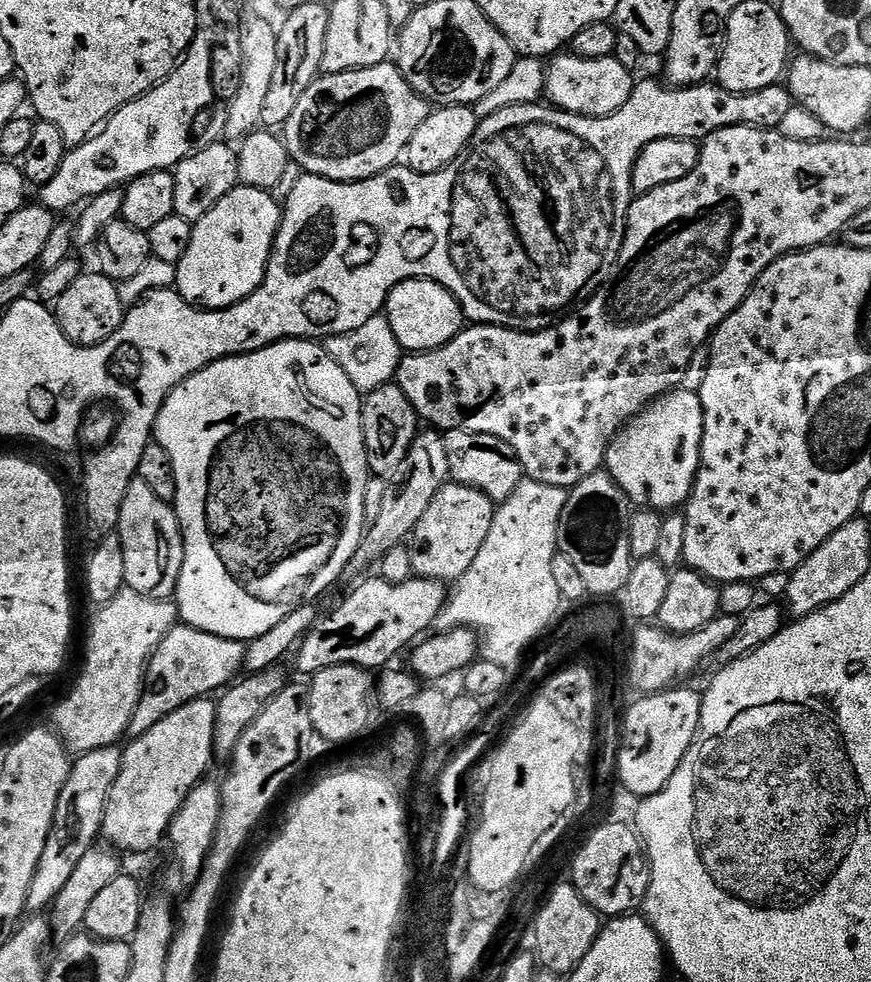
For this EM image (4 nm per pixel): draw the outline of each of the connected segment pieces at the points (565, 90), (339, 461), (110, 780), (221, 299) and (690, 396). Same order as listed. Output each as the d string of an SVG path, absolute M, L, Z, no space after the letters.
M556 54L547 61L544 70L544 96L551 107L562 112L573 112L575 116L609 116L626 106L634 87L632 76L633 69L622 66L615 55L582 58Z
M279 340L244 356L225 356L172 389L156 419L154 440L163 446L166 454L170 454L170 462L174 462L174 507L180 520L180 532L184 535L184 561L176 583L174 604L180 607L179 619L183 623L222 638L251 642L274 630L282 618L300 607L307 597L304 595L308 592L308 580L312 580L313 594L320 596L340 575L343 577L347 573L348 563L360 549L360 541L366 531L364 499L370 469L362 430L363 409L362 393L356 389L354 382L350 382L346 370L334 362L323 343L314 340Z
M115 744L75 757L70 774L66 778L66 786L62 786L62 794L58 794L58 806L54 810L50 838L46 838L42 858L38 858L34 882L30 882L27 906L29 913L43 913L52 901L58 898L58 894L62 894L62 886L66 886L70 874L74 874L78 862L82 862L82 858L86 858L89 850L101 839L106 802L114 786L114 778L118 778L123 757L123 751Z
M237 186L211 208L201 220L192 226L190 246L186 246L186 254L182 254L180 263L176 265L175 291L183 300L204 310L219 310L245 300L264 281L264 272L268 269L268 259L272 257L272 247L280 229L281 205L271 191L263 188L246 188Z
M688 386L674 388L653 400L616 433L604 455L606 471L633 505L647 505L652 510L679 509L700 471L703 437L704 411L699 391L691 392Z

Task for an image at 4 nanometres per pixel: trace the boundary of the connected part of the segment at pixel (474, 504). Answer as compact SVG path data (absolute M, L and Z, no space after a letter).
M449 482L440 488L410 537L413 577L441 582L462 579L474 558L478 558L478 550L482 550L482 542L486 542L486 534L490 534L496 510L497 505L489 496L470 486Z

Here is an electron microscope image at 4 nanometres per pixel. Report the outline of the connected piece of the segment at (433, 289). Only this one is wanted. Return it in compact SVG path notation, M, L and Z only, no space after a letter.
M404 280L388 293L386 315L405 353L433 352L449 344L465 327L466 317L460 303L442 285L432 280Z

